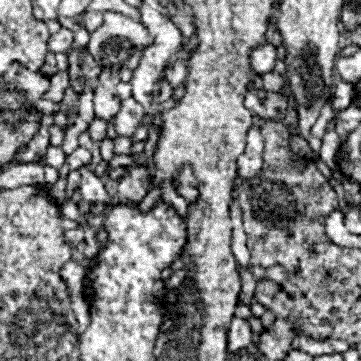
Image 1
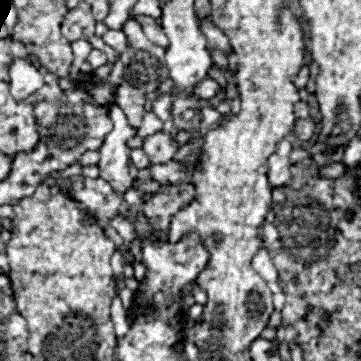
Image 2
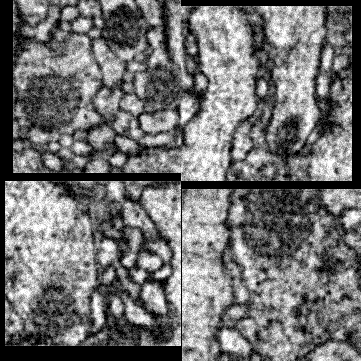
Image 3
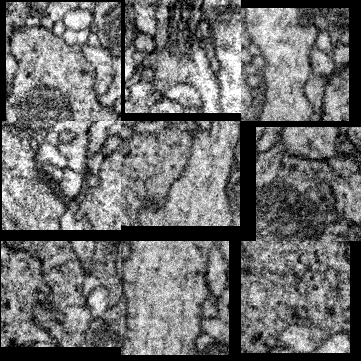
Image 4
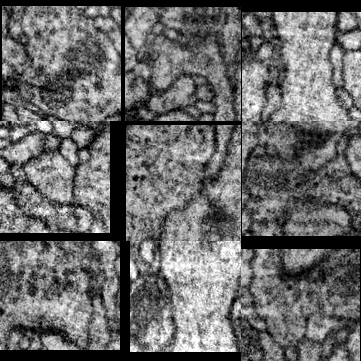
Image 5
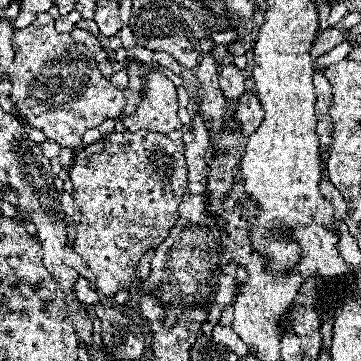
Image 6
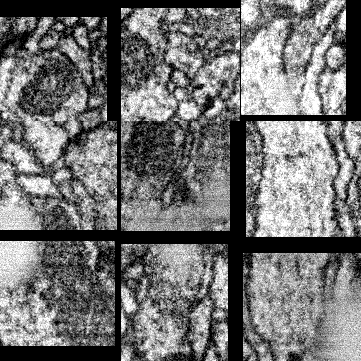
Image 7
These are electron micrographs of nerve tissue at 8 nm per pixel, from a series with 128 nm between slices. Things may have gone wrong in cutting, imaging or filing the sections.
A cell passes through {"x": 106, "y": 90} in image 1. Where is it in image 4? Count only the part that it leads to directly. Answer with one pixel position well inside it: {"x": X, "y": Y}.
{"x": 100, "y": 60}

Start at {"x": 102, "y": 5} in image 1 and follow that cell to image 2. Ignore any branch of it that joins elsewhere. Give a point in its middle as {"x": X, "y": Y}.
{"x": 152, "y": 27}

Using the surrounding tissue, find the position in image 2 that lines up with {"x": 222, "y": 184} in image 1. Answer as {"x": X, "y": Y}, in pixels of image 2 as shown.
{"x": 253, "y": 206}

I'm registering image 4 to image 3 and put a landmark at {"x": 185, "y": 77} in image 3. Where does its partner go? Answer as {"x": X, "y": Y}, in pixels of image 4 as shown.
{"x": 199, "y": 65}

